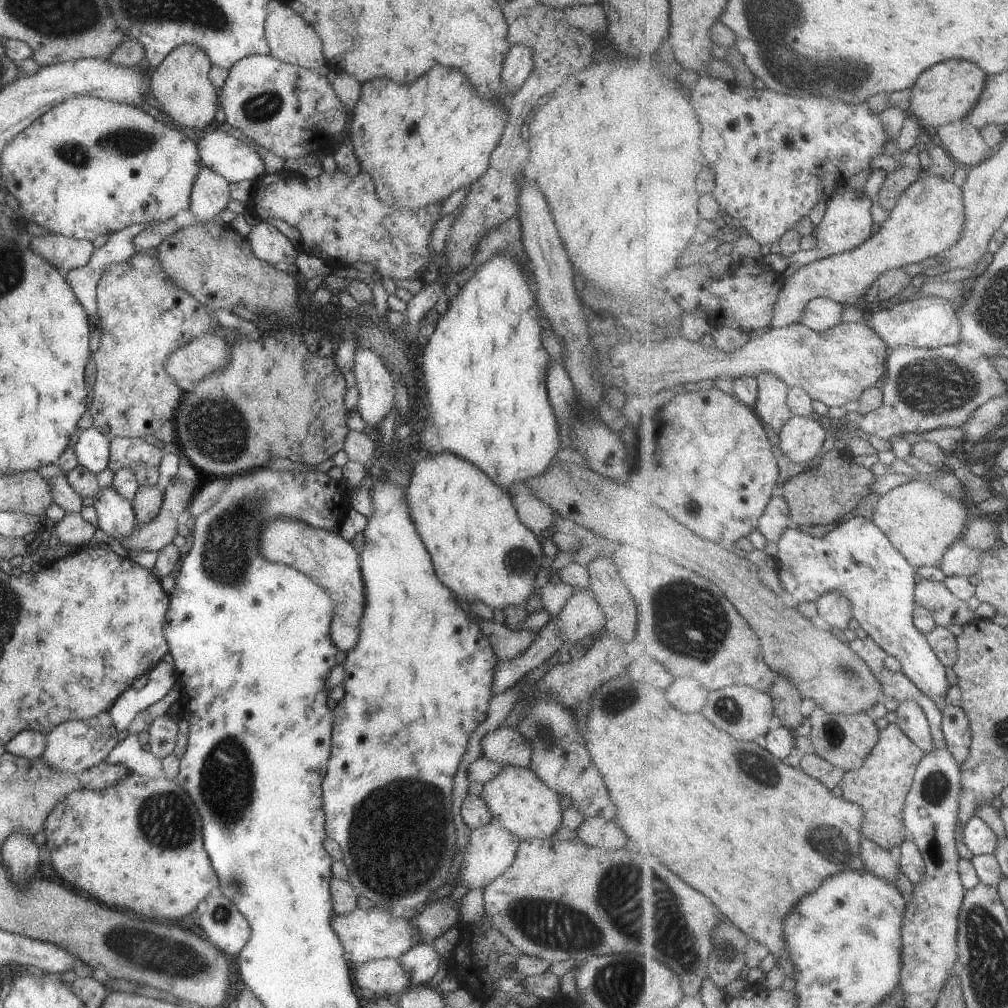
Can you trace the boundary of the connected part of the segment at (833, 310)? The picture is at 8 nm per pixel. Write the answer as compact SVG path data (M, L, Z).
M817 297L808 304L802 322L810 329L826 331L843 323L844 305L827 297Z

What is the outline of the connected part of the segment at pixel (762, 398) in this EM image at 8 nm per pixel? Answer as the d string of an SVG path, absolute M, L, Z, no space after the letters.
M761 373L758 378L758 401L754 408L764 424L780 434L794 415L788 403L788 384L774 373Z

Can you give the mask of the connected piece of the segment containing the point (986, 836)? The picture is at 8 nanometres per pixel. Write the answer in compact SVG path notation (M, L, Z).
M971 817L962 830L964 844L973 855L994 854L999 844L998 834L986 818Z

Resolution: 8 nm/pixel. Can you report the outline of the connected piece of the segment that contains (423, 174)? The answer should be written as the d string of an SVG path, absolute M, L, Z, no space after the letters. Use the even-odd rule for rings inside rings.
M433 66L413 84L393 84L373 78L361 84L359 98L352 108L349 138L360 170L373 181L374 195L391 209L415 210L441 203L455 190L468 187L489 166L492 150L498 145L507 122L505 104L476 93L466 76L451 68Z

